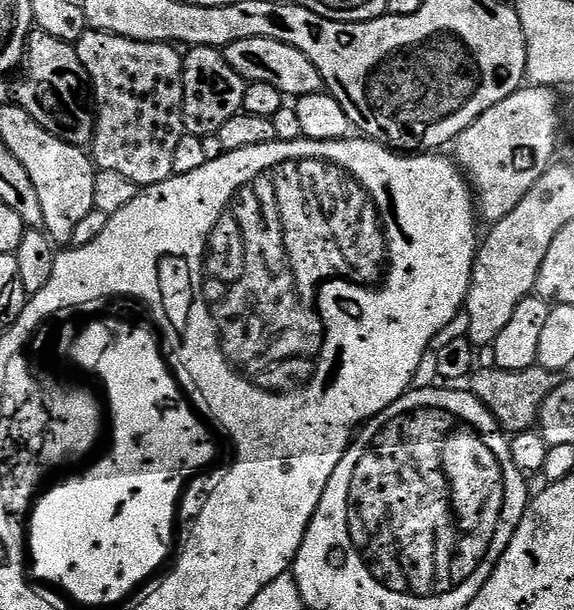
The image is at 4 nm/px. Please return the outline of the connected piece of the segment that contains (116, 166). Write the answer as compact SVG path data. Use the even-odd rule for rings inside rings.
M91 30L84 32L74 47L94 97L96 129L90 155L97 169L114 170L114 174L130 178L140 188L170 179L174 150L185 133L181 53L169 43L142 42Z

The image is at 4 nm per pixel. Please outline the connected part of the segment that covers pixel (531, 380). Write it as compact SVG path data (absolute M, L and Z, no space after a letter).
M495 366L477 367L470 377L470 391L492 411L492 416L505 433L530 432L537 427L542 402L558 383L557 373L542 367L511 372Z

